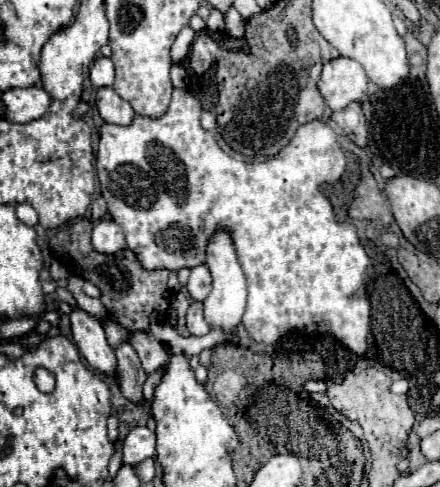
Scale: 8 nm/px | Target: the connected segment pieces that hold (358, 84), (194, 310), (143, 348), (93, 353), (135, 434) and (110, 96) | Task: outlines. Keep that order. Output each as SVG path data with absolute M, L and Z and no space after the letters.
M338 56L324 64L318 88L330 110L338 112L350 102L360 102L366 98L368 78L362 64L352 58Z
M192 302L186 314L186 328L192 336L204 336L210 332L204 314L202 314L202 302Z
M134 332L131 334L129 343L136 350L142 368L152 374L156 368L160 368L160 364L164 364L168 360L168 350L166 346L156 340L150 333Z
M76 308L70 314L70 322L72 322L72 334L74 334L74 342L80 348L80 352L84 354L84 358L88 360L88 364L118 382L118 364L116 364L116 354L114 350L108 346L106 336L104 336L104 328L100 324L98 318L94 318L92 314Z
M136 426L122 442L122 464L140 464L144 458L154 456L156 434L146 426Z
M104 86L104 88L98 88L96 90L96 108L100 112L100 116L110 122L110 124L130 124L132 122L132 116L136 114L132 110L132 106L122 100L112 88Z

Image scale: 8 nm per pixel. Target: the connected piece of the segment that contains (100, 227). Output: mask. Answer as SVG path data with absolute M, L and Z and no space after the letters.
M102 218L102 220L94 222L92 246L100 254L114 254L118 250L124 250L126 240L124 240L122 228L110 218Z

